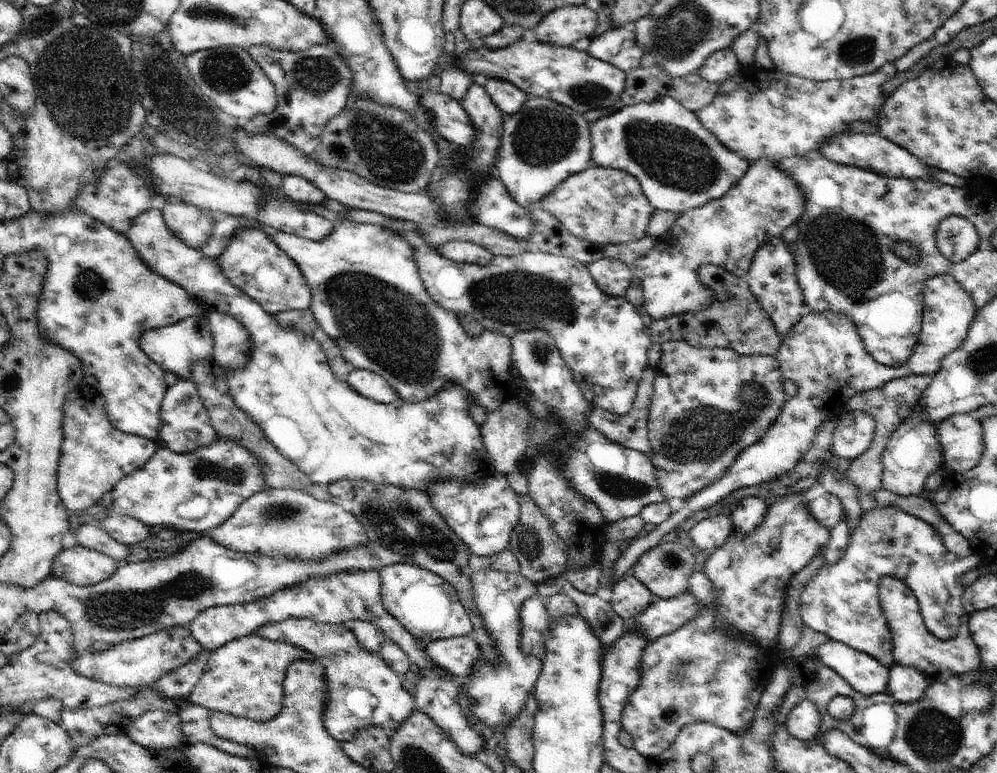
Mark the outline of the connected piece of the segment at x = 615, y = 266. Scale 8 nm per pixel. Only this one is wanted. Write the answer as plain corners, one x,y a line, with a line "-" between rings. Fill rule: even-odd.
603,258
587,267
594,284
603,290
606,296
624,297
634,278
632,268
616,258

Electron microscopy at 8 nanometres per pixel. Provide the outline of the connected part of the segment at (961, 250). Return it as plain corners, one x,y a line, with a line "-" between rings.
950,216
940,222
936,232
936,246
944,258
959,263
967,259
980,242
976,227
968,219

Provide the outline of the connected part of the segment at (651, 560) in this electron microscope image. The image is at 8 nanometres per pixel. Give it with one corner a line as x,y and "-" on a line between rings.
664,541
642,554
627,574
634,575
634,578
640,580
658,598
676,598
676,596
682,596
684,592
689,591
688,578
695,573
693,570
694,564
696,564
694,558
696,556
690,552
686,545
675,541

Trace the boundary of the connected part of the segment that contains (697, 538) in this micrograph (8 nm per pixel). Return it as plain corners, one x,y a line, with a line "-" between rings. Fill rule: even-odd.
710,516
710,518
704,518
698,524
694,524
688,530
688,536
690,536
699,550
704,550
705,548
716,550
724,542
727,542
732,528
735,528
735,525
726,516

